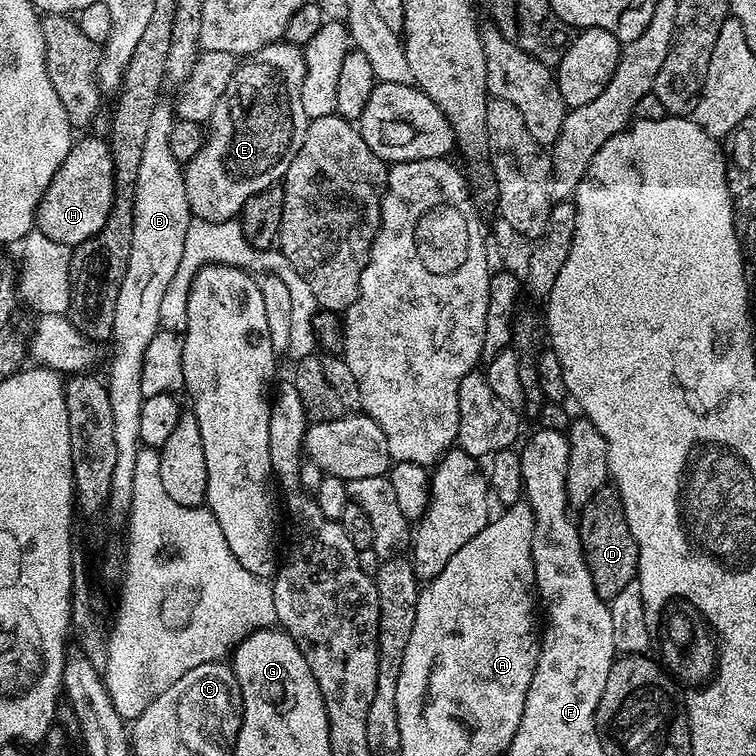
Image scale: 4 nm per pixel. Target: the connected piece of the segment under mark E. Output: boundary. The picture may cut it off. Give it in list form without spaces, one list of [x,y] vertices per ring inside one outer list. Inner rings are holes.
[[[287,42],[267,44],[262,50],[253,52],[251,56],[241,59],[237,63],[234,74],[230,78],[230,86],[226,86],[222,98],[218,98],[218,106],[214,106],[214,110],[206,122],[203,146],[197,150],[192,160],[183,165],[186,198],[190,202],[190,211],[197,221],[208,220],[212,224],[221,224],[223,220],[239,217],[242,206],[250,198],[254,198],[254,194],[266,190],[271,184],[279,184],[283,181],[286,170],[290,170],[290,162],[294,162],[294,154],[298,154],[298,149],[302,146],[302,138],[306,138],[306,130],[308,129],[308,115],[306,110],[302,110],[302,78],[305,74],[303,47]]]

